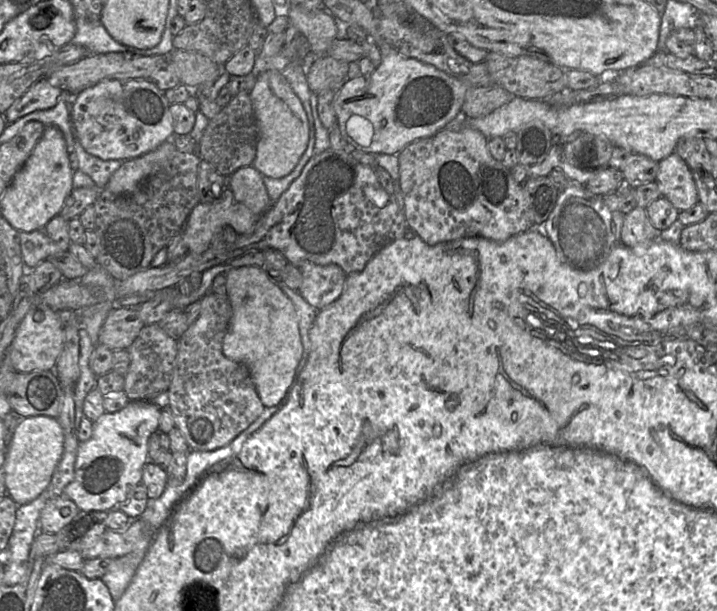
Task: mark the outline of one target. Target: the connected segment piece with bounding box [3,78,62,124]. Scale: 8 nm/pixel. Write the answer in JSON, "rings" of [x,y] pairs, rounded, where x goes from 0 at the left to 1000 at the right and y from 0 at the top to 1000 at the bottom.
{"rings":[[[64,128],[46,137],[4,188],[15,203],[42,185],[75,175],[84,164],[86,146],[73,139]]]}

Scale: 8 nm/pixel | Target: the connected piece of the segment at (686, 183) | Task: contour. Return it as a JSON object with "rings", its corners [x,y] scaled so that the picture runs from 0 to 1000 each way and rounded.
{"rings":[[[941,249],[918,265],[914,300],[922,322],[932,326],[946,345],[960,344],[975,331],[965,278]]]}

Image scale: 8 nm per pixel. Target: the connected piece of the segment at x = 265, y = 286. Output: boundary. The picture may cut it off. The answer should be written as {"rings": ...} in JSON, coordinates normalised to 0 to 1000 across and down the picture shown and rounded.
{"rings":[[[322,437],[310,448],[315,455],[317,484],[324,506],[322,527],[311,555],[311,578],[319,588],[346,602],[365,661],[370,666],[385,664],[399,650],[410,628],[423,578],[411,502],[367,439]]]}

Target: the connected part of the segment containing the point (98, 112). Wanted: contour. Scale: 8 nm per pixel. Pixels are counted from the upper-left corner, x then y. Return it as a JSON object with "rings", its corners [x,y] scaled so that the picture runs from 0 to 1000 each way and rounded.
{"rings":[[[146,129],[102,159],[98,191],[105,231],[144,262],[194,257],[243,221],[237,169],[208,129]]]}

